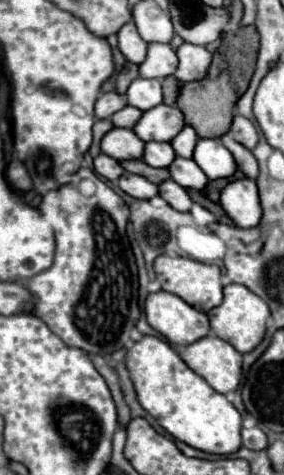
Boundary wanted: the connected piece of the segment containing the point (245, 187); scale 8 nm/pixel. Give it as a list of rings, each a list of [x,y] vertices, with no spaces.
[[[239,179],[231,181],[221,191],[221,207],[233,219],[237,227],[253,229],[259,225],[263,207],[259,201],[259,191],[253,179]]]

